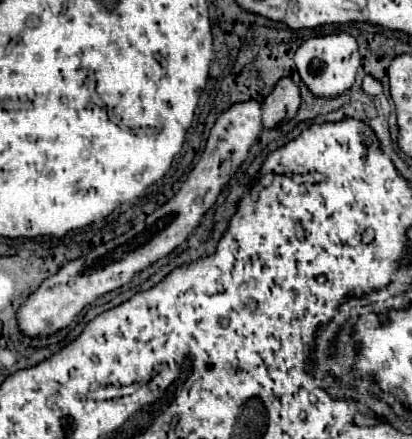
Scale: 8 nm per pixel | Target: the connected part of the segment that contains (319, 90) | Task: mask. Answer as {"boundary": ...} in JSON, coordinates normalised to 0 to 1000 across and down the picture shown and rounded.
{"boundary":[[[847,75],[823,80],[789,80],[789,84],[760,84],[716,116],[716,153],[731,175],[731,185],[745,194],[745,203],[779,226],[813,226],[847,207],[862,189],[867,157],[876,148],[871,107],[867,93]]]}

